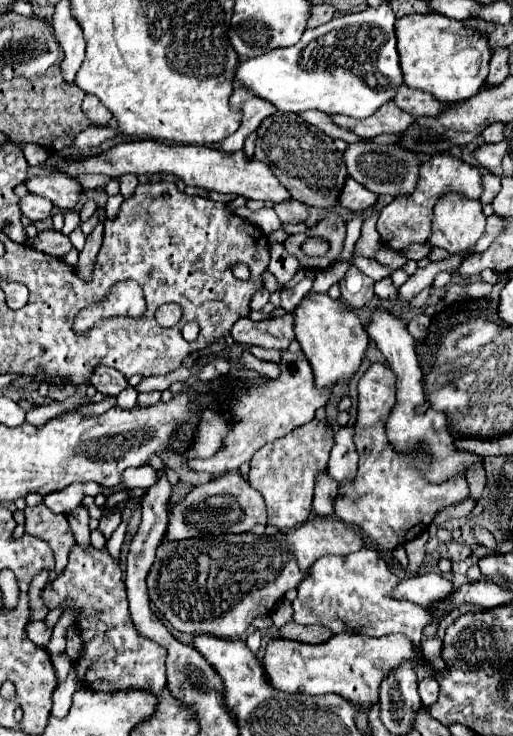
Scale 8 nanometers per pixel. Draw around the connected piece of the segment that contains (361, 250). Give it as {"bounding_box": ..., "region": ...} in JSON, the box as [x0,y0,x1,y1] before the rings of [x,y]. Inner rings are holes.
{"bounding_box":[355,206,381,258],"region":[[[373,206],[373,210],[369,212],[369,218],[363,222],[361,228],[361,236],[355,244],[355,256],[365,256],[365,258],[373,258],[375,252],[381,248],[381,240],[379,234],[375,232],[375,222],[379,218],[379,206]]]}

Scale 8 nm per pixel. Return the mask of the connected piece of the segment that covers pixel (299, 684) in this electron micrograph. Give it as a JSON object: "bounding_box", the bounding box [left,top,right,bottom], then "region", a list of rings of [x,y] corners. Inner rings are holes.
{"bounding_box":[261,634,423,706],"region":[[[335,634],[321,644],[303,644],[293,640],[269,640],[261,666],[263,676],[271,688],[281,692],[303,692],[303,694],[341,694],[353,704],[367,706],[377,702],[377,688],[381,680],[403,660],[423,658],[421,650],[415,650],[405,636],[361,636],[361,634]]]}

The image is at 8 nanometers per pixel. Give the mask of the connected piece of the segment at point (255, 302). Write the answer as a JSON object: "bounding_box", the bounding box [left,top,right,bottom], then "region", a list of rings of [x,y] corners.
{"bounding_box":[251,288,269,310],"region":[[[261,288],[251,298],[251,310],[261,310],[267,302],[269,302],[269,290],[267,288]]]}

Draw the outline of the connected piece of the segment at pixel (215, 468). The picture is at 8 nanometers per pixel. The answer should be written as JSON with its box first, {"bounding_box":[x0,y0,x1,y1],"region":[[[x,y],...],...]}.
{"bounding_box":[187,350,329,476],"region":[[[287,350],[283,352],[281,376],[277,380],[269,380],[259,386],[251,384],[245,388],[241,398],[229,402],[231,414],[237,418],[237,424],[233,426],[229,436],[225,436],[225,446],[221,446],[221,452],[209,460],[189,460],[187,466],[193,470],[209,472],[211,476],[221,476],[225,472],[237,470],[243,462],[249,462],[261,446],[279,440],[289,432],[293,432],[295,428],[311,422],[315,410],[325,406],[327,398],[329,392],[317,392],[317,388],[313,388],[313,372],[305,356],[291,354]]]}

